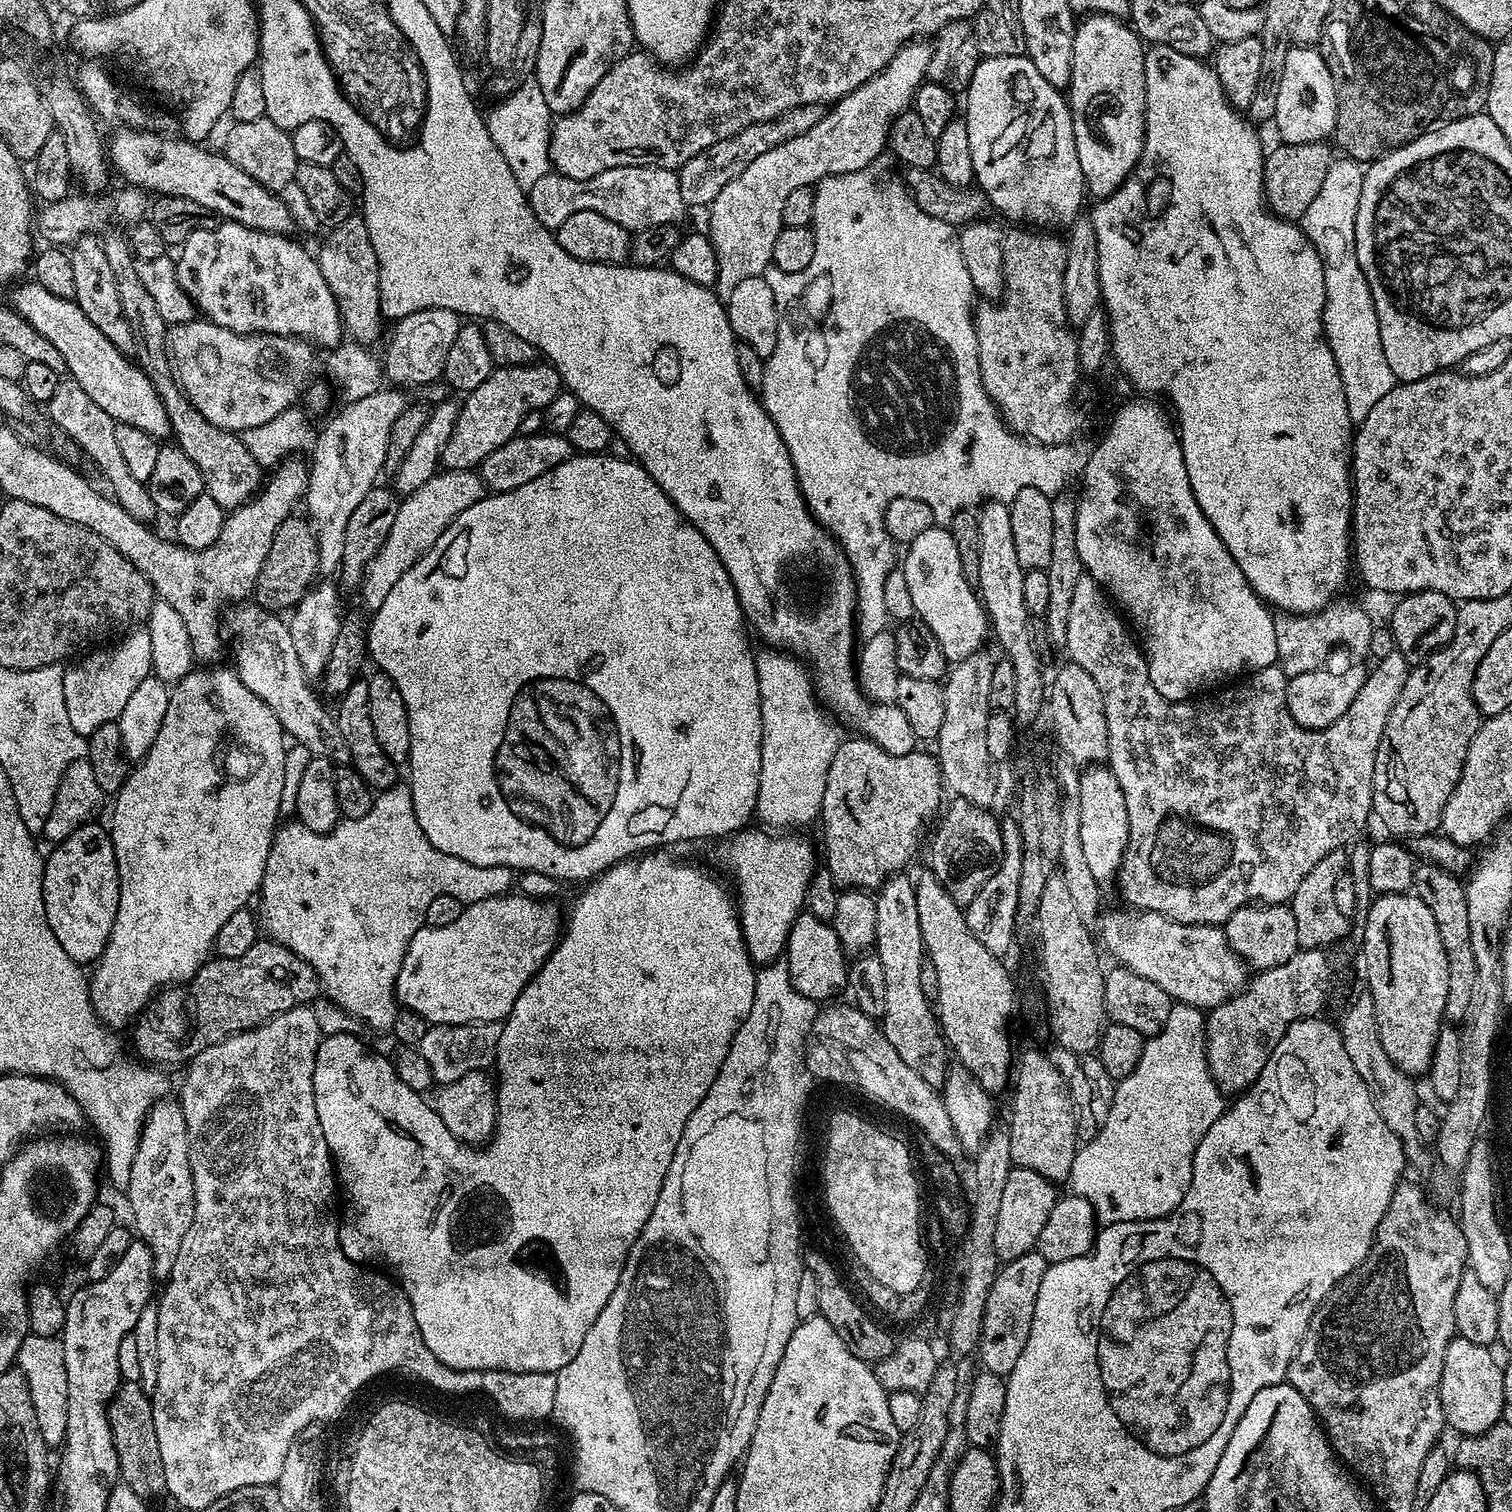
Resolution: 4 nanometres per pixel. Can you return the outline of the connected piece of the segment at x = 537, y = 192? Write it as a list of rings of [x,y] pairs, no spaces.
[[[618,166],[614,170],[602,170],[602,174],[594,174],[594,178],[585,180],[566,178],[555,170],[549,170],[526,191],[534,218],[553,230],[562,226],[570,214],[578,214],[578,210],[594,210],[610,218],[610,222],[618,222],[618,226],[630,234],[648,227],[679,225],[686,211],[679,175],[671,168],[658,166]]]

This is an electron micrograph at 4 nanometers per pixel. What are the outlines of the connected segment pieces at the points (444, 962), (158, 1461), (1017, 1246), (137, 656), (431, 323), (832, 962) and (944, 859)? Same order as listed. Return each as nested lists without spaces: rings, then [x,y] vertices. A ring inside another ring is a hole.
[[[491,896],[482,902],[474,902],[467,905],[458,914],[458,918],[450,926],[438,926],[437,928],[423,927],[418,929],[414,938],[410,938],[410,946],[404,955],[402,970],[398,970],[396,979],[396,1002],[401,1009],[418,1014],[421,1018],[433,1024],[481,1024],[482,1022],[503,1022],[508,1019],[510,1010],[514,1010],[514,1002],[518,1002],[518,994],[522,994],[525,986],[534,979],[538,970],[550,958],[550,954],[556,949],[556,943],[561,938],[562,912],[555,908],[548,900],[535,900],[532,896]]]
[[[124,1380],[114,1398],[108,1404],[108,1421],[110,1430],[114,1434],[114,1446],[118,1450],[118,1466],[120,1467],[120,1480],[134,1494],[145,1498],[164,1496],[168,1491],[166,1486],[166,1470],[162,1470],[162,1453],[158,1451],[158,1434],[154,1434],[154,1410],[152,1397],[145,1392],[144,1387],[134,1380]]]
[[[1015,1166],[1010,1170],[1006,1178],[1006,1190],[1002,1190],[1002,1210],[998,1226],[994,1230],[996,1255],[1001,1261],[1013,1260],[1035,1249],[1038,1234],[1042,1234],[1042,1226],[1046,1226],[1046,1218],[1050,1218],[1050,1210],[1054,1210],[1056,1205],[1056,1188],[1053,1181],[1042,1178],[1042,1174],[1034,1174],[1034,1170]]]
[[[137,626],[121,635],[115,642],[89,651],[84,658],[81,664],[65,671],[62,694],[70,726],[74,726],[76,732],[90,734],[98,730],[98,726],[119,721],[122,706],[126,706],[126,698],[134,694],[134,690],[142,683],[142,678],[152,675],[148,629]]]
[[[427,308],[418,310],[406,318],[395,321],[392,337],[388,340],[388,349],[382,355],[383,375],[393,380],[396,384],[409,384],[410,387],[416,388],[419,384],[423,386],[435,385],[443,377],[444,363],[446,354],[450,351],[450,345],[454,343],[454,338],[458,334],[462,317],[454,310],[449,308]]]
[[[802,912],[795,920],[788,935],[784,961],[794,988],[817,1004],[835,999],[834,996],[847,985],[848,958],[838,941],[838,934],[831,923],[818,919],[812,913]]]
[[[959,798],[943,809],[939,817],[940,825],[932,836],[932,864],[930,871],[946,886],[946,894],[954,898],[954,902],[966,906],[978,898],[978,890],[994,878],[1000,869],[1004,843],[1000,820],[992,817],[989,809],[974,806],[974,802],[966,802]]]

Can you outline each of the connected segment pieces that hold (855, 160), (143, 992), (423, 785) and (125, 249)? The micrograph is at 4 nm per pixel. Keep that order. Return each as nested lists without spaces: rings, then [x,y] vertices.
[[[917,38],[905,44],[900,53],[890,58],[888,65],[877,76],[872,76],[865,84],[837,100],[831,105],[830,110],[821,115],[818,122],[814,122],[814,126],[810,126],[810,130],[806,130],[806,134],[798,134],[798,138],[790,138],[774,146],[774,150],[766,150],[766,154],[754,158],[754,162],[750,162],[750,166],[746,166],[746,170],[742,170],[742,174],[738,174],[734,182],[729,182],[720,191],[718,198],[714,198],[714,202],[707,209],[706,235],[714,246],[718,262],[714,291],[721,301],[728,301],[738,282],[745,281],[746,278],[764,276],[769,271],[774,254],[774,242],[785,227],[782,222],[782,206],[793,190],[815,186],[828,176],[857,172],[875,165],[877,163],[875,160],[880,155],[885,155],[888,131],[892,128],[892,123],[903,112],[912,108],[912,99],[916,97],[916,91],[920,89],[921,84],[925,83],[928,74],[932,44],[928,42],[923,44],[922,41],[923,39]]]
[[[208,666],[200,670],[204,672],[193,670],[187,672],[181,680],[176,681],[169,691],[166,718],[162,718],[162,730],[158,730],[158,738],[154,738],[154,746],[150,746],[143,760],[129,771],[120,791],[115,793],[113,799],[116,801],[112,804],[110,831],[120,879],[118,914],[114,914],[114,930],[110,930],[106,950],[102,950],[99,960],[95,961],[91,969],[93,972],[90,972],[90,991],[96,1016],[101,1024],[112,1030],[121,1030],[120,1028],[124,1027],[127,1029],[144,1011],[157,992],[169,986],[187,985],[198,969],[213,955],[218,930],[222,930],[222,925],[237,910],[249,903],[247,900],[251,896],[253,899],[259,893],[260,884],[264,880],[268,855],[272,849],[272,839],[276,837],[278,825],[282,820],[280,803],[282,802],[282,778],[284,777],[284,753],[286,751],[286,743],[284,744],[286,735],[283,726],[279,724],[273,710],[270,710],[269,706],[266,706],[247,689],[235,671],[224,670],[220,667]]]
[[[573,454],[573,455],[572,455],[572,457],[571,457],[571,458],[569,458],[569,460],[567,460],[567,461],[566,461],[566,462],[562,462],[562,463],[561,463],[561,464],[559,464],[559,465],[558,465],[558,466],[554,466],[554,470],[550,470],[550,471],[549,471],[549,472],[547,472],[547,473],[546,473],[546,474],[542,474],[542,475],[541,475],[541,476],[539,476],[539,477],[538,477],[538,478],[534,478],[534,479],[533,479],[533,480],[531,480],[531,481],[530,481],[530,482],[526,482],[526,486],[518,486],[518,490],[510,490],[510,491],[509,491],[509,492],[492,492],[492,493],[491,493],[491,494],[486,494],[486,495],[485,495],[485,496],[484,496],[484,497],[482,497],[482,498],[481,498],[481,500],[479,500],[479,501],[478,501],[478,502],[474,502],[474,506],[470,506],[470,507],[469,507],[469,508],[467,508],[467,509],[466,509],[466,510],[462,510],[462,514],[458,514],[458,515],[457,515],[457,516],[456,516],[456,517],[455,517],[455,518],[454,518],[454,522],[453,522],[453,523],[452,523],[452,525],[451,525],[451,526],[449,526],[449,527],[448,527],[448,528],[447,528],[447,529],[446,529],[446,531],[444,531],[444,533],[443,533],[443,534],[442,534],[442,535],[440,535],[440,537],[439,537],[439,538],[438,538],[438,542],[434,542],[434,546],[433,546],[433,547],[432,547],[432,548],[431,548],[431,549],[430,549],[430,550],[429,550],[429,552],[427,552],[427,553],[426,553],[426,554],[425,554],[425,556],[423,556],[423,557],[422,557],[422,558],[418,558],[418,562],[414,562],[414,566],[410,566],[410,570],[406,570],[406,574],[402,574],[402,578],[398,578],[398,582],[394,582],[394,586],[393,586],[393,588],[391,588],[391,589],[390,589],[390,594],[386,594],[386,602],[382,602],[382,606],[378,606],[378,607],[377,607],[377,608],[375,608],[375,609],[374,609],[374,611],[373,611],[373,612],[372,612],[372,613],[371,613],[371,616],[372,616],[372,620],[371,620],[371,616],[370,616],[370,619],[369,619],[369,620],[368,620],[368,621],[367,621],[367,624],[366,624],[366,631],[367,631],[367,633],[368,633],[368,656],[369,656],[369,657],[370,657],[370,660],[371,660],[371,663],[372,663],[372,660],[373,660],[373,662],[374,662],[374,663],[376,663],[376,664],[377,664],[377,666],[378,666],[378,667],[380,667],[380,668],[377,668],[377,669],[379,669],[379,671],[380,671],[380,672],[381,672],[381,673],[383,673],[383,675],[385,675],[385,676],[388,676],[388,677],[389,677],[389,678],[390,678],[390,682],[394,682],[394,686],[398,686],[398,694],[402,694],[402,702],[406,702],[406,714],[407,714],[407,715],[408,715],[408,721],[409,721],[409,722],[410,722],[410,734],[411,734],[411,735],[412,735],[412,737],[411,737],[411,738],[410,738],[410,754],[409,754],[409,755],[408,755],[408,758],[407,758],[407,761],[406,761],[406,764],[407,764],[407,767],[409,767],[409,766],[410,766],[410,767],[412,767],[412,777],[410,777],[410,783],[411,783],[411,786],[412,786],[412,801],[413,801],[413,802],[414,802],[414,814],[415,814],[415,815],[416,815],[416,817],[417,817],[417,818],[418,818],[418,826],[422,826],[422,834],[426,834],[426,838],[427,838],[427,839],[428,839],[428,841],[429,841],[429,842],[430,842],[430,846],[434,846],[434,847],[435,847],[435,848],[437,848],[437,849],[438,849],[438,850],[442,850],[442,854],[450,854],[450,855],[451,855],[451,856],[453,856],[453,857],[454,857],[454,858],[462,858],[462,862],[470,862],[470,863],[471,863],[471,864],[473,864],[473,865],[474,865],[474,866],[506,866],[506,867],[507,867],[507,868],[510,868],[510,869],[515,869],[515,871],[516,871],[516,872],[517,872],[517,873],[520,873],[520,872],[537,872],[537,874],[538,874],[538,875],[540,875],[540,876],[549,876],[549,878],[550,878],[550,879],[552,879],[552,880],[580,880],[580,881],[579,881],[579,882],[588,882],[588,881],[591,881],[591,880],[592,880],[592,879],[593,879],[593,878],[595,878],[595,877],[597,877],[597,876],[599,876],[599,875],[600,875],[600,873],[602,873],[602,872],[605,872],[605,870],[606,870],[606,869],[607,869],[607,868],[612,868],[612,867],[614,867],[614,866],[615,866],[615,865],[616,865],[616,864],[618,864],[618,863],[620,863],[620,861],[622,861],[622,860],[627,860],[627,859],[629,859],[629,858],[632,858],[632,857],[635,857],[635,856],[636,856],[636,855],[637,855],[637,854],[640,854],[640,853],[643,853],[643,852],[644,852],[644,851],[645,851],[645,850],[656,850],[656,849],[659,849],[659,848],[660,848],[660,847],[661,847],[661,846],[668,846],[668,845],[664,845],[664,844],[672,844],[672,843],[674,843],[674,842],[675,842],[675,840],[712,840],[712,839],[714,839],[714,838],[715,838],[715,836],[720,836],[720,835],[721,835],[721,836],[720,836],[720,837],[723,837],[723,836],[724,836],[724,835],[725,835],[725,834],[731,834],[731,833],[733,833],[733,832],[738,832],[738,831],[741,831],[741,830],[743,830],[743,829],[745,829],[745,828],[747,828],[747,827],[749,827],[749,824],[750,824],[750,821],[751,821],[751,820],[752,820],[752,819],[753,819],[753,817],[755,817],[755,814],[756,814],[756,803],[757,803],[757,802],[758,802],[758,778],[759,778],[759,777],[760,777],[760,771],[761,771],[761,770],[762,770],[762,710],[761,710],[761,709],[760,709],[760,695],[759,695],[759,694],[758,694],[758,674],[757,674],[757,673],[756,673],[756,658],[755,658],[755,655],[754,655],[754,652],[753,652],[753,649],[751,649],[751,650],[750,650],[750,649],[748,649],[748,636],[747,636],[747,634],[746,634],[746,633],[744,633],[744,628],[745,628],[745,629],[746,629],[746,621],[745,621],[745,618],[744,618],[744,611],[742,611],[742,610],[741,610],[741,609],[740,609],[740,603],[739,603],[739,602],[738,602],[738,598],[737,598],[737,597],[736,597],[736,591],[735,591],[735,590],[734,590],[734,586],[733,586],[733,585],[732,585],[732,583],[731,583],[731,582],[730,582],[730,578],[729,578],[729,577],[728,577],[728,575],[727,575],[727,574],[726,574],[726,566],[722,566],[722,562],[721,562],[721,561],[720,561],[720,559],[719,559],[719,558],[718,558],[718,554],[714,554],[714,546],[710,546],[710,542],[709,542],[709,541],[708,541],[708,540],[707,540],[707,539],[706,539],[706,538],[702,538],[702,534],[701,534],[701,533],[700,533],[700,531],[698,531],[698,530],[697,530],[697,529],[696,529],[696,527],[694,527],[694,525],[693,525],[693,524],[689,524],[689,523],[686,523],[686,521],[685,521],[685,519],[684,519],[684,517],[683,517],[683,516],[681,516],[681,514],[680,514],[680,512],[679,512],[679,510],[677,510],[677,508],[676,508],[676,507],[675,507],[675,506],[674,506],[674,502],[670,502],[670,498],[669,498],[669,497],[668,497],[668,496],[667,496],[667,494],[665,494],[665,492],[664,492],[664,491],[662,491],[662,489],[661,489],[661,488],[660,488],[660,487],[658,487],[658,486],[657,486],[657,485],[656,485],[656,483],[655,483],[655,482],[654,482],[654,478],[650,478],[650,474],[649,474],[649,473],[648,473],[648,472],[647,472],[647,470],[646,470],[646,469],[645,469],[645,468],[644,468],[644,467],[642,467],[642,465],[640,465],[640,464],[637,464],[637,463],[636,463],[636,461],[635,461],[635,460],[633,460],[633,459],[631,459],[631,458],[625,458],[625,460],[619,460],[619,458],[618,458],[618,457],[616,457],[616,456],[612,456],[612,455],[613,455],[613,454]]]
[[[112,232],[108,237],[103,237],[103,248],[110,262],[111,273],[118,288],[118,299],[121,302],[121,314],[129,324],[130,334],[133,335],[133,349],[135,363],[152,380],[152,385],[162,406],[165,407],[166,418],[170,418],[172,436],[175,447],[184,451],[186,458],[198,466],[198,474],[202,474],[204,491],[218,506],[226,510],[241,508],[255,497],[262,487],[262,469],[256,459],[246,450],[243,439],[237,433],[227,432],[225,428],[214,426],[214,422],[206,422],[202,414],[198,414],[195,406],[188,401],[184,391],[176,383],[175,375],[170,371],[168,347],[166,336],[169,325],[166,324],[158,312],[149,291],[142,286],[138,278],[137,259],[132,255],[132,247],[128,245],[123,235]]]

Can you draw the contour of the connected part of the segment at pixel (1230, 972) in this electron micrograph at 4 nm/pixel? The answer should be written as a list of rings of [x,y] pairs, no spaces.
[[[1124,910],[1128,912],[1108,912],[1105,911],[1098,921],[1098,940],[1102,945],[1103,951],[1113,956],[1117,965],[1134,970],[1134,974],[1142,974],[1142,978],[1150,978],[1150,982],[1158,982],[1158,986],[1162,986],[1162,990],[1166,990],[1166,994],[1170,994],[1173,1001],[1189,1004],[1191,1008],[1199,1008],[1201,1010],[1211,1010],[1222,1006],[1222,1002],[1226,1002],[1232,996],[1244,991],[1250,980],[1250,969],[1247,964],[1241,960],[1238,954],[1234,954],[1234,950],[1230,946],[1230,942],[1226,938],[1223,927],[1214,924],[1183,924],[1177,920],[1169,920],[1160,912],[1141,912],[1139,910]]]

